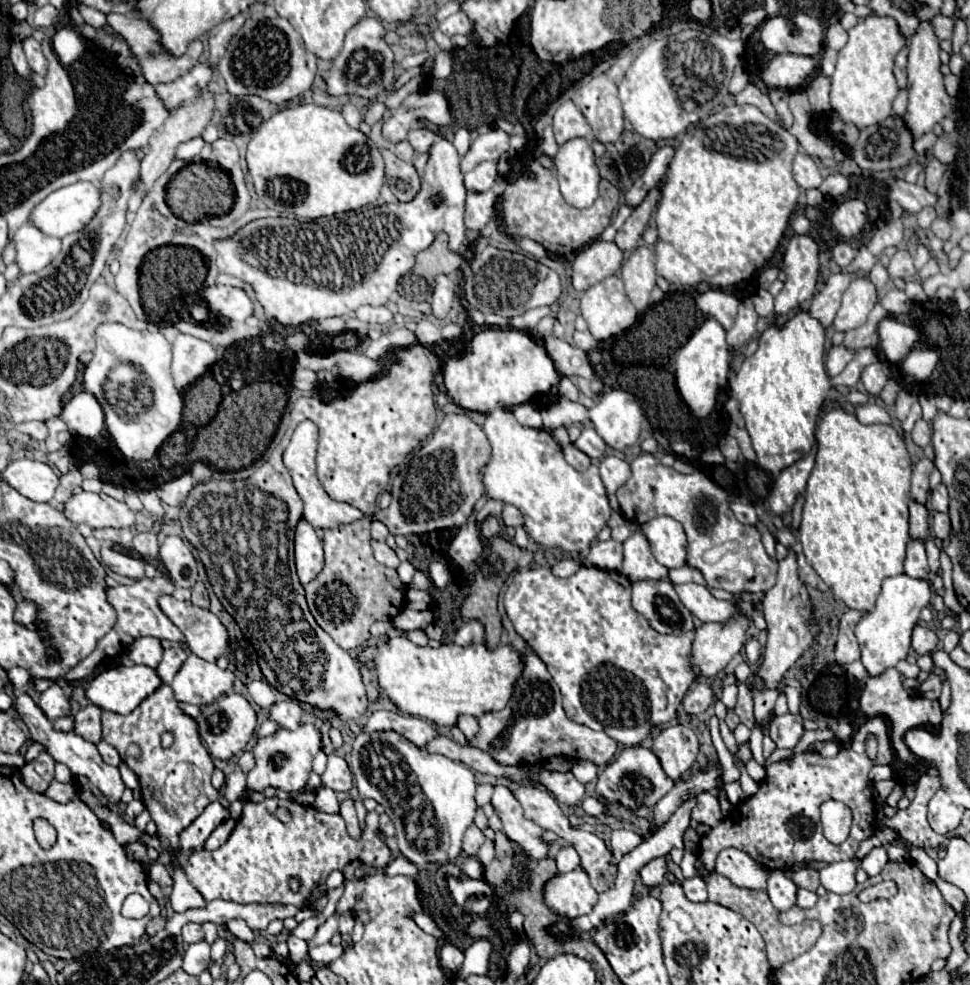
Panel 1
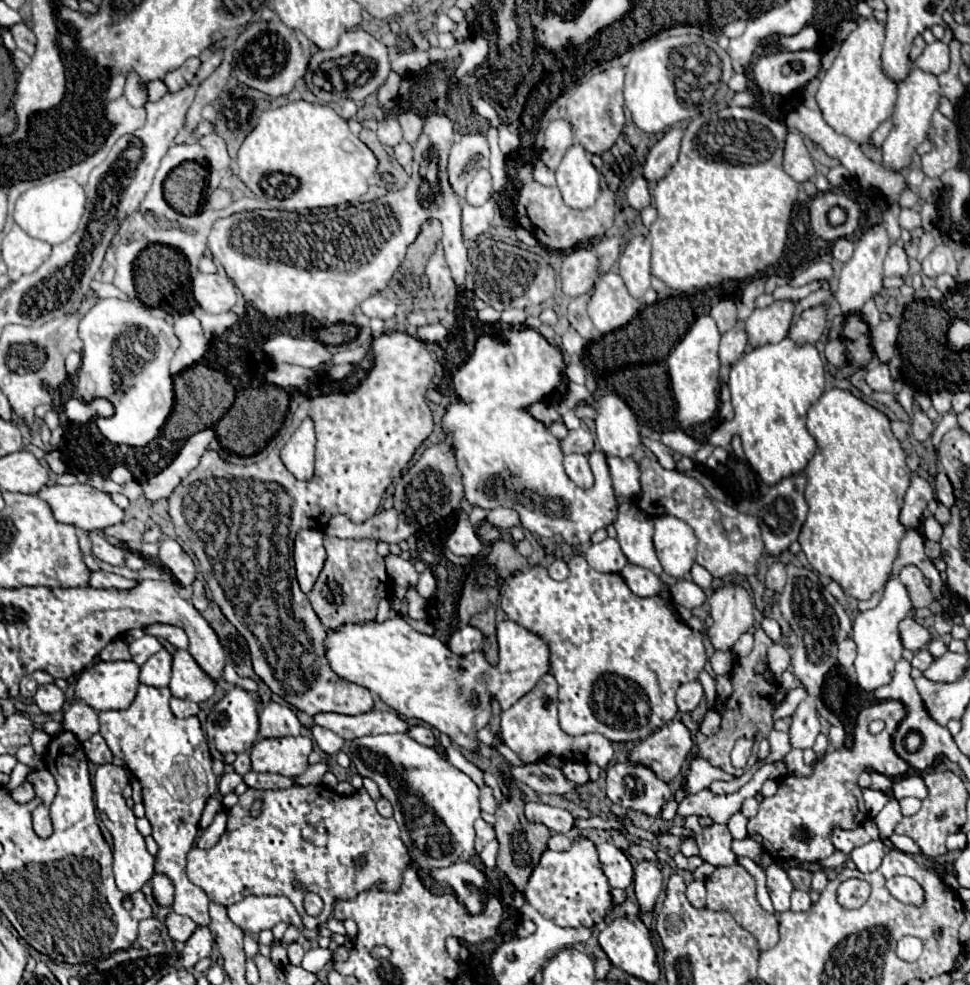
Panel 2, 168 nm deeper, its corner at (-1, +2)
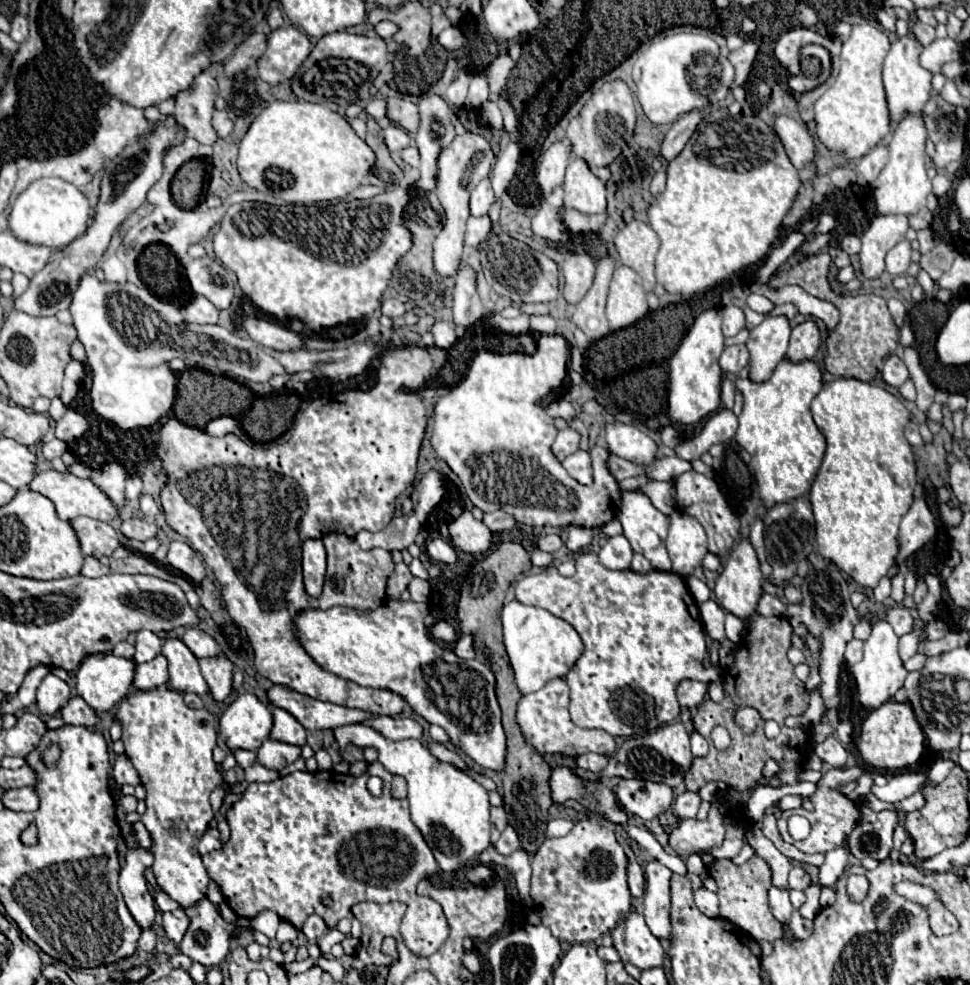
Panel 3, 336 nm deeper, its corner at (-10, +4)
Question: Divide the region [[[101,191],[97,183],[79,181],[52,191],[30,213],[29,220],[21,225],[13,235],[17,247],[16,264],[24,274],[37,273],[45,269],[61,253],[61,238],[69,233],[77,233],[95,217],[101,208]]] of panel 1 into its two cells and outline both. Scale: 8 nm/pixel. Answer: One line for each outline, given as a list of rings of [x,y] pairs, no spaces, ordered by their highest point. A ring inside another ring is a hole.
[[[91,181],[72,183],[52,191],[49,197],[43,199],[32,210],[28,221],[39,227],[43,233],[49,234],[49,236],[63,238],[69,233],[77,233],[85,229],[85,226],[90,224],[90,221],[101,208],[101,197],[101,191],[97,183],[91,183]]]
[[[29,221],[15,231],[13,241],[17,247],[15,261],[24,274],[42,271],[61,253],[61,238],[43,233]]]

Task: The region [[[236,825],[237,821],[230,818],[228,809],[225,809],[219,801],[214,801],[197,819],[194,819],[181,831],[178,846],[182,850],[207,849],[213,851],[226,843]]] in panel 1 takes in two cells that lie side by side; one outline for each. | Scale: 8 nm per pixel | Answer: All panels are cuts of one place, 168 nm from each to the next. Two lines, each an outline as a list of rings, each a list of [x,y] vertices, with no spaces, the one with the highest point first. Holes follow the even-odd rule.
[[[214,801],[214,803],[209,804],[209,806],[204,809],[203,813],[201,813],[197,819],[194,819],[189,826],[181,831],[178,838],[179,848],[193,851],[204,849],[205,843],[211,833],[213,833],[223,821],[227,821],[229,818],[230,813],[228,809],[225,809],[219,801]]]
[[[233,818],[227,819],[227,821],[223,821],[213,833],[211,833],[210,837],[208,837],[207,842],[205,843],[204,849],[213,851],[214,849],[218,849],[221,845],[224,845],[229,839],[229,836],[233,832],[237,825],[237,821]]]

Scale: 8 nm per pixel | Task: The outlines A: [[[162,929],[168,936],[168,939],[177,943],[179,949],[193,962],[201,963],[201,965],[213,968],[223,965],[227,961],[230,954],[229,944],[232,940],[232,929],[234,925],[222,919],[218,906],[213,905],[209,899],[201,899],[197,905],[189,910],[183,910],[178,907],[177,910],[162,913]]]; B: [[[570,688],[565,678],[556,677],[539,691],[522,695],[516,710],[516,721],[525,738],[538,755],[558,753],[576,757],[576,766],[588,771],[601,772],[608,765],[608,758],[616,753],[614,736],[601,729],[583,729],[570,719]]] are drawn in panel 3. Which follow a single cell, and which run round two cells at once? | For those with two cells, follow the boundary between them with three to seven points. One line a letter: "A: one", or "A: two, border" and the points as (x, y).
A: two, border (186, 910), (187, 928), (178, 943)
B: two, border (576, 757), (585, 752), (597, 752), (607, 758)

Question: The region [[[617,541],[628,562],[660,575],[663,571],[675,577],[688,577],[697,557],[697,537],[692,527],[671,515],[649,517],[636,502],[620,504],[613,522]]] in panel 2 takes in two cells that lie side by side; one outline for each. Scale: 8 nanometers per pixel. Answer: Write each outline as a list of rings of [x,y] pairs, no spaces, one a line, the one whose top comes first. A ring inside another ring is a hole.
[[[625,502],[618,507],[613,527],[628,562],[649,569],[655,575],[663,572],[653,545],[655,533],[653,517],[646,515],[637,507],[636,502]]]
[[[671,515],[653,518],[653,545],[666,574],[688,577],[697,557],[697,537],[692,527]]]

